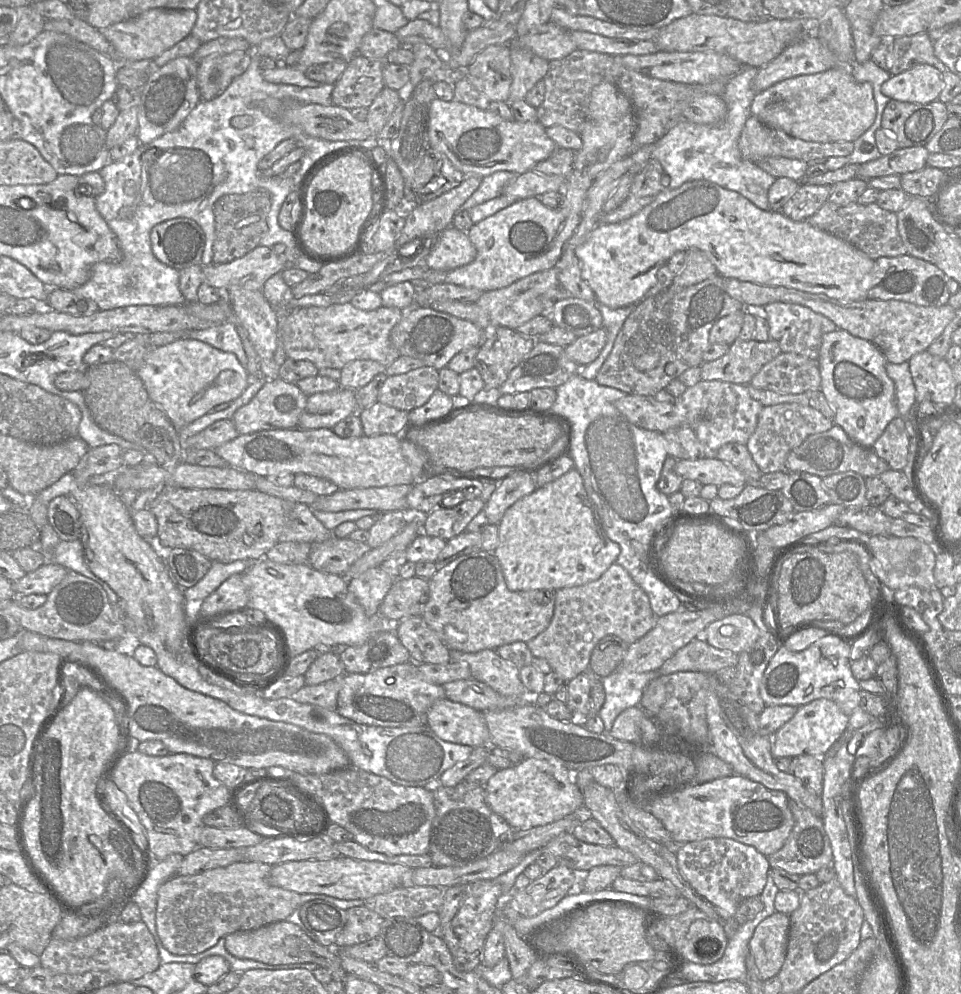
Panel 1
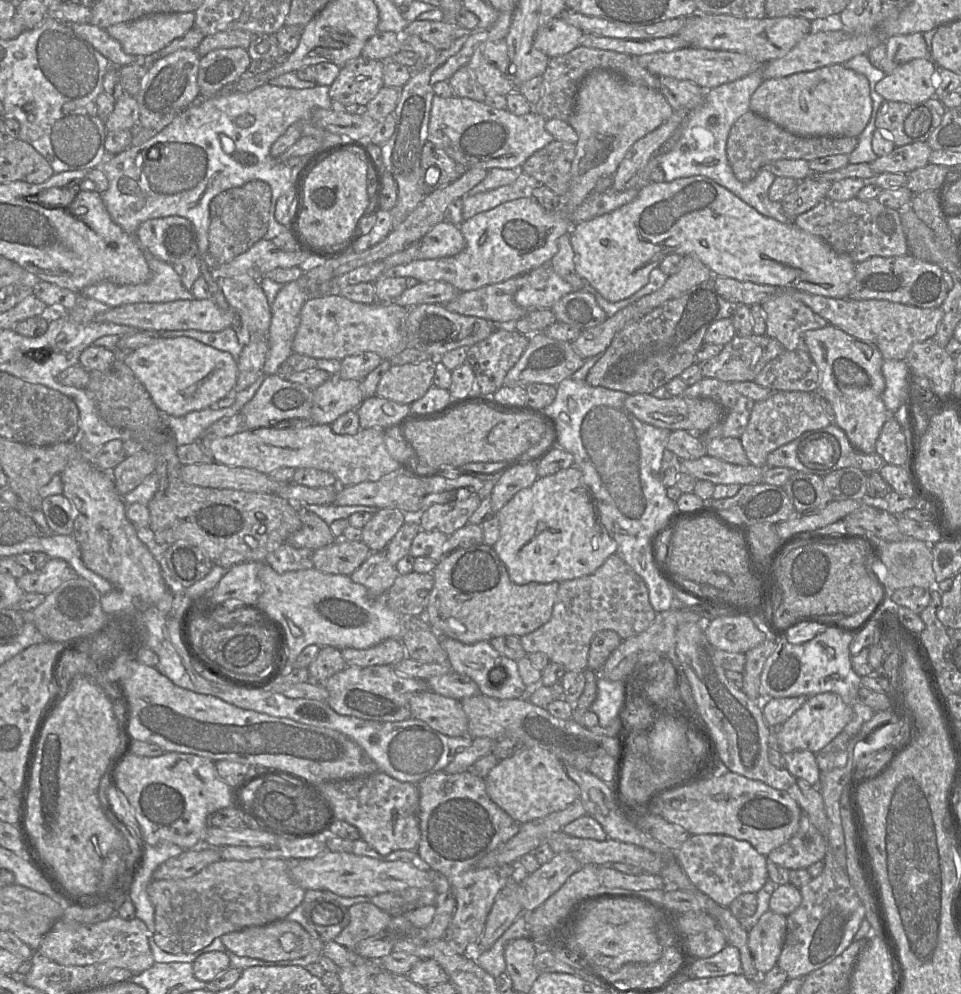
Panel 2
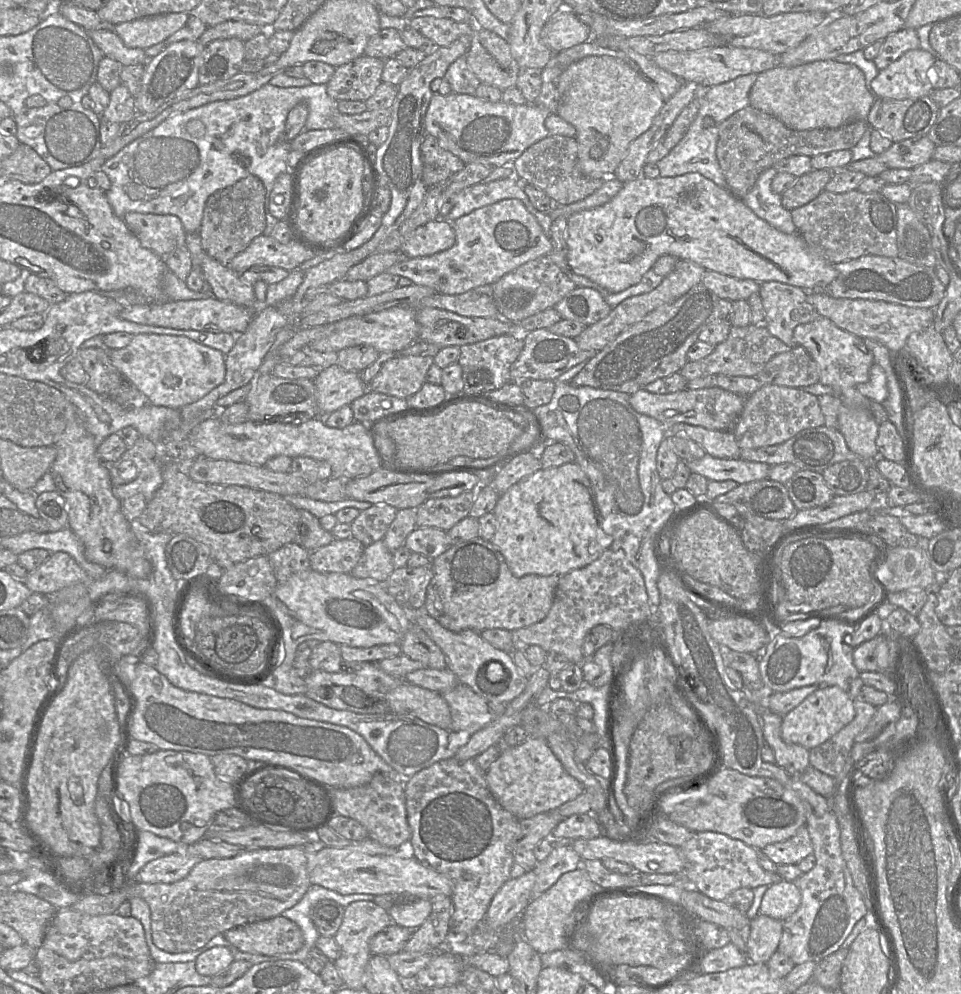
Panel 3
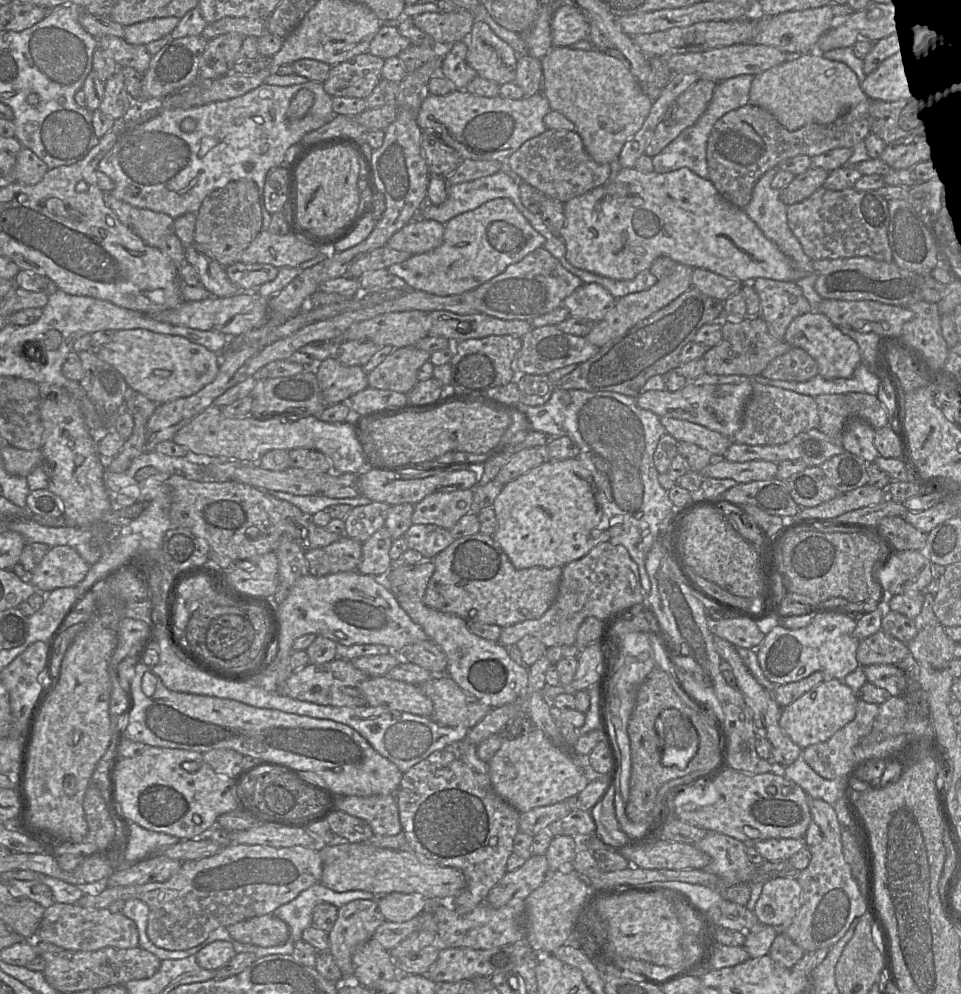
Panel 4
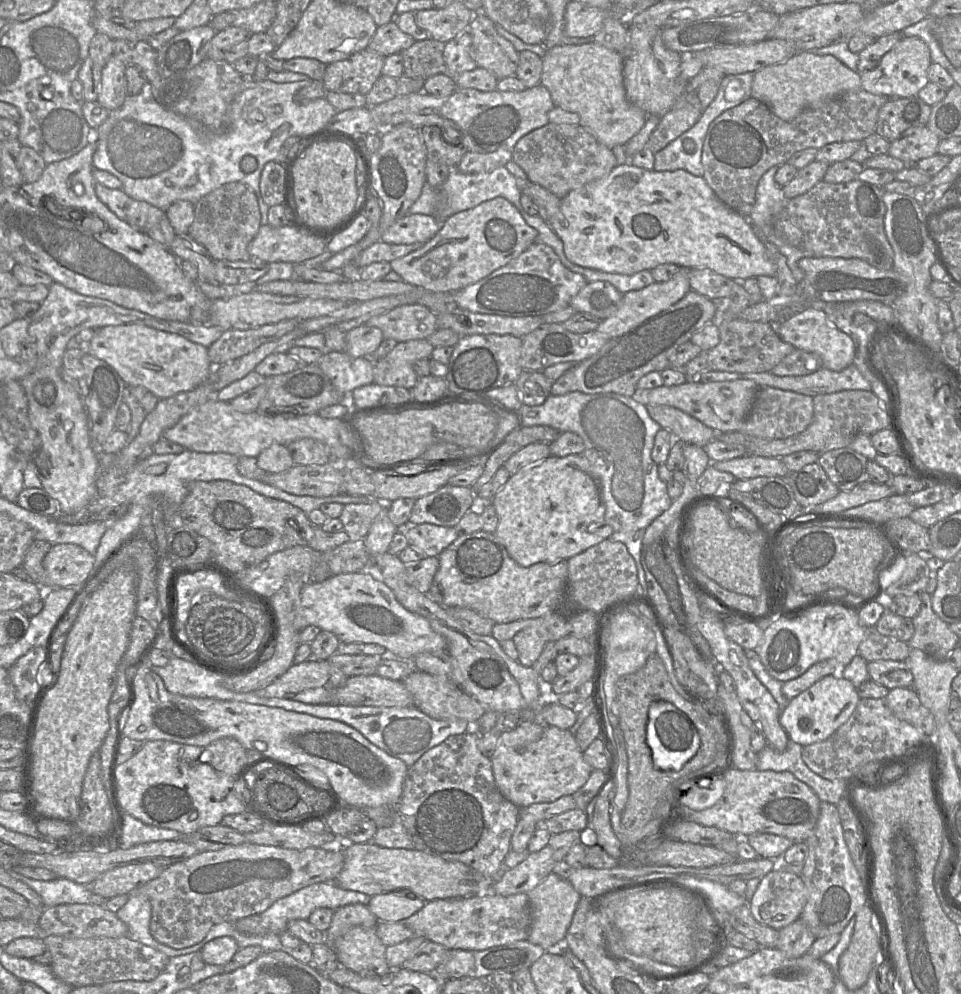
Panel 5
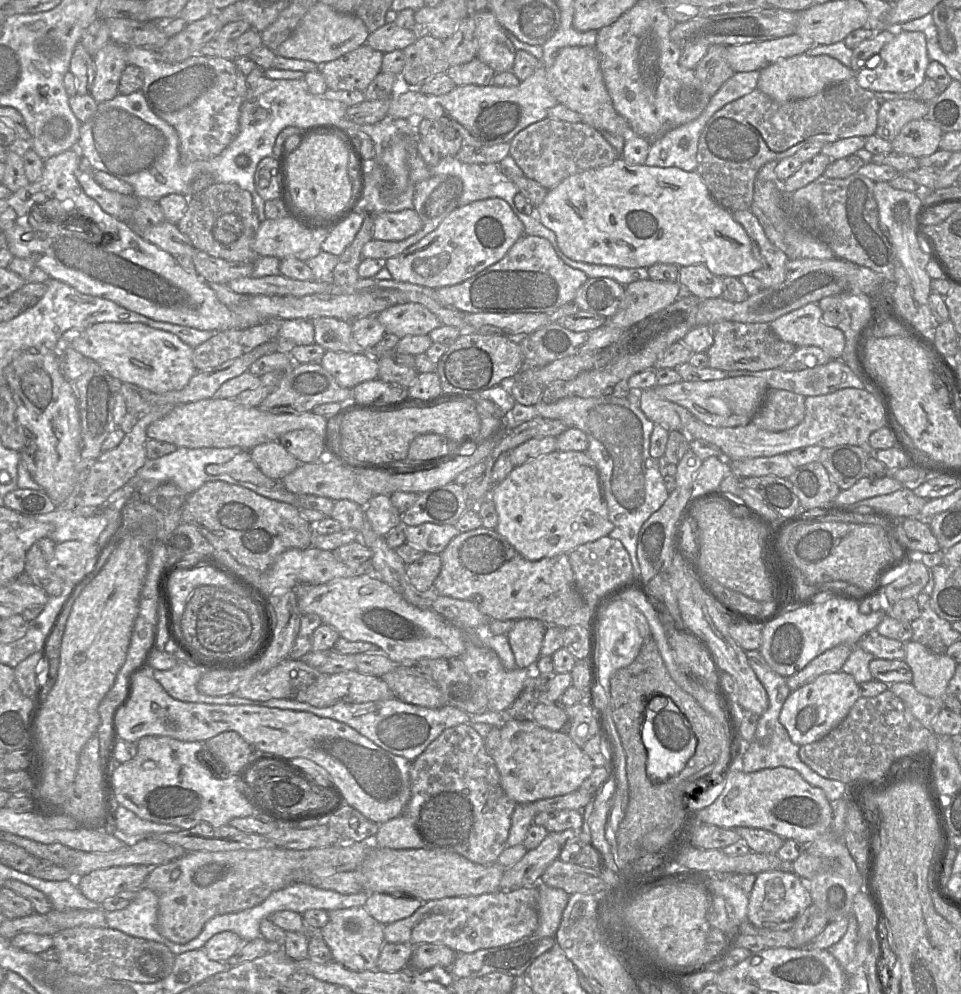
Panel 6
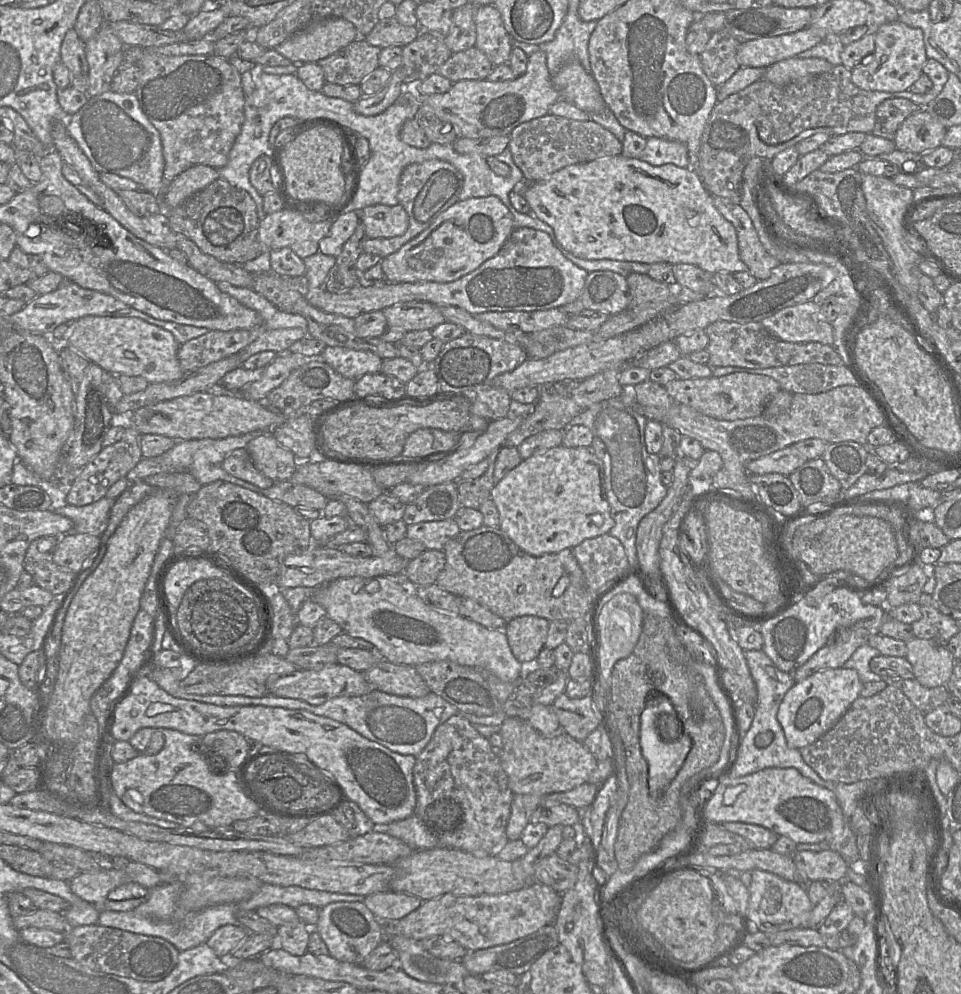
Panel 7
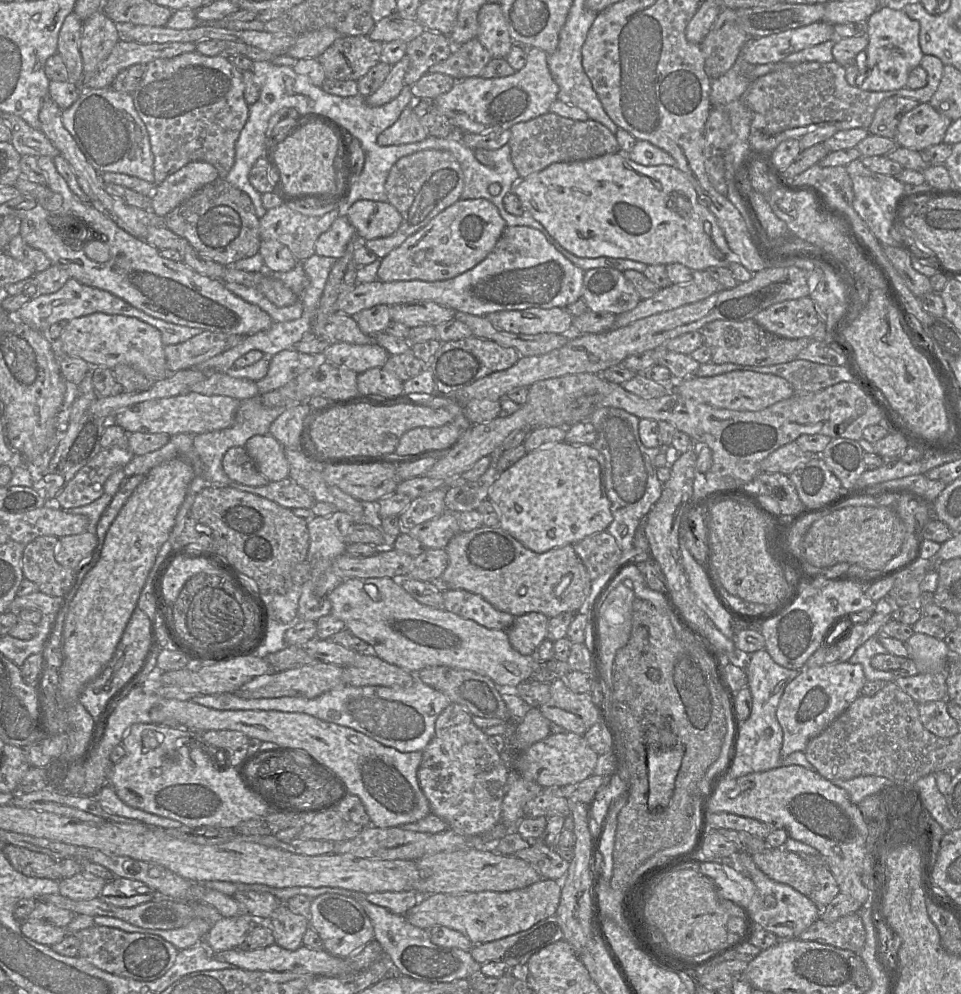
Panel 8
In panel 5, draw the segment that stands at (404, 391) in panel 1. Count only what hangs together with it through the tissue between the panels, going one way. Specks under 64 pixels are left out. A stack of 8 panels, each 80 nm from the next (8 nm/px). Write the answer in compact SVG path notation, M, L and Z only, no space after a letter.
M427 339L399 342L383 358L374 360L374 383L412 389L417 382L413 363L430 359L434 347Z

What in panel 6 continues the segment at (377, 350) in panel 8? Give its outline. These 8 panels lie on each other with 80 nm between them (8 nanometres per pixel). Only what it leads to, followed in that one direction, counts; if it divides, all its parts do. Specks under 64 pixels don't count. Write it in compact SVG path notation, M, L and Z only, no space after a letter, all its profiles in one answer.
M325 351L320 364L342 387L352 389L356 385L378 378L377 359L369 353Z

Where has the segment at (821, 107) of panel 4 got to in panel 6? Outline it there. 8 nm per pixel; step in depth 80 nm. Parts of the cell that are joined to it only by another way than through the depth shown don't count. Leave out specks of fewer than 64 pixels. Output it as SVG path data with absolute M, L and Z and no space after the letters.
M806 53L779 60L760 70L757 89L778 102L812 97L828 86L855 77L855 72L827 55L809 56Z

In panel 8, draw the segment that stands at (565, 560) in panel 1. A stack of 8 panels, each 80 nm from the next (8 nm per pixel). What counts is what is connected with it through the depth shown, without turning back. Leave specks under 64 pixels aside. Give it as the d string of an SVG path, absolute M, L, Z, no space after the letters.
M566 441L526 453L501 472L488 494L500 514L499 525L526 548L536 553L574 545L584 538L606 531L613 521L605 487L605 458L593 445L573 445Z

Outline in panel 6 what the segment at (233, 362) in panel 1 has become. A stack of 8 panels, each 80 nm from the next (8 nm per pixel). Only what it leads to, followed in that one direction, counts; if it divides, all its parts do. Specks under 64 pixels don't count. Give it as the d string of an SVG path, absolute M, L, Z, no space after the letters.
M102 322L90 325L77 333L69 346L87 360L96 362L122 383L135 384L151 393L181 390L197 372L191 346L170 332L139 322Z

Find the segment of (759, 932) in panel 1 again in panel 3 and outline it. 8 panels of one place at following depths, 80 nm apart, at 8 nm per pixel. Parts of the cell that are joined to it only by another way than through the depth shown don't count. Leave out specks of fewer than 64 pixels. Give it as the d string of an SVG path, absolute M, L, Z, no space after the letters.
M758 914L745 931L746 956L751 963L766 964L777 950L783 921Z

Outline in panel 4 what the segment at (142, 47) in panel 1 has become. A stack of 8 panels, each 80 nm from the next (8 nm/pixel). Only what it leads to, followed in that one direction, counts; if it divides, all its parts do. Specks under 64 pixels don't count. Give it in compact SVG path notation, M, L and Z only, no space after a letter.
M175 16L152 18L124 26L124 39L129 44L146 45L171 33L179 23Z

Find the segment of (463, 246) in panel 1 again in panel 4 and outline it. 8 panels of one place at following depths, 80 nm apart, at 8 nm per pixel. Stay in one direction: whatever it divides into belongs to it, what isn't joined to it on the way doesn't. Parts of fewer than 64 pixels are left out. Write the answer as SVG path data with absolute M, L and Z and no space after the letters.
M414 218L388 240L387 245L411 255L428 252L441 245L444 224L433 220Z

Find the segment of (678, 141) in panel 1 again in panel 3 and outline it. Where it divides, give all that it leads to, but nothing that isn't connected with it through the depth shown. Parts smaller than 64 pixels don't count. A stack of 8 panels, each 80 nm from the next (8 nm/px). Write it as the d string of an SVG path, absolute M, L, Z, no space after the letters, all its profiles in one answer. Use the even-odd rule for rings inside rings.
M750 73L722 84L700 89L699 110L695 119L679 143L668 155L656 163L661 177L674 177L698 172L719 187L728 189L728 184L716 156L719 126L732 114L750 105L749 94L757 76L758 74ZM773 167L763 171L743 202L761 219L786 234L798 234L791 211L782 204L782 196L773 192L772 180L778 172Z

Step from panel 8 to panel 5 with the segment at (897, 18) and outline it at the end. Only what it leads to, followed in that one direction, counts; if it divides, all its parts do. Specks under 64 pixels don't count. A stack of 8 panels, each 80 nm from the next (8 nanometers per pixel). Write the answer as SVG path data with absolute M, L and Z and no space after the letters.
M918 37L902 39L880 60L873 70L860 73L862 89L878 95L886 95L891 99L916 96L930 81L928 69L932 63L928 45Z

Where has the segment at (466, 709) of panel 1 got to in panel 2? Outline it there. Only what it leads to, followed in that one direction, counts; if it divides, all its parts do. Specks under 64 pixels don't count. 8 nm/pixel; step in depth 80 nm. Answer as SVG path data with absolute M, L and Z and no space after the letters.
M427 690L411 697L410 710L411 718L424 721L446 736L467 735L468 719L459 700Z

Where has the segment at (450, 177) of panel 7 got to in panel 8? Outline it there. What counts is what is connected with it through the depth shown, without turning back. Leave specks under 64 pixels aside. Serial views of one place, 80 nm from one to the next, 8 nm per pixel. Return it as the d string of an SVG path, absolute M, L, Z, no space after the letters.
M425 149L400 158L389 171L385 192L387 202L400 213L401 224L391 236L366 240L365 246L382 259L440 212L458 201L463 188L463 171L458 160L449 151Z

